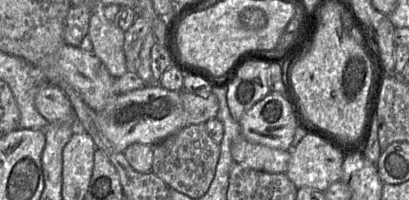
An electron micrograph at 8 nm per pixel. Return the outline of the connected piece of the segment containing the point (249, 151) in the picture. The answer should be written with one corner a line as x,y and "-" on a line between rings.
240,133
232,145
234,163
267,173
286,173
291,151
278,150
265,145
251,143

